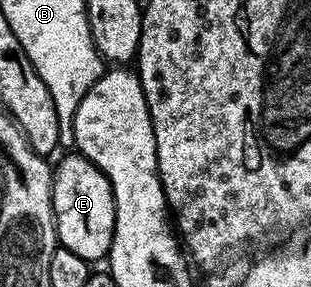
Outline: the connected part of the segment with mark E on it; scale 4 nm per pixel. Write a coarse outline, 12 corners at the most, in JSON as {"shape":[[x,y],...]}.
{"shape":[[89,158],[55,163],[56,240],[89,264],[107,259],[116,205]]}

